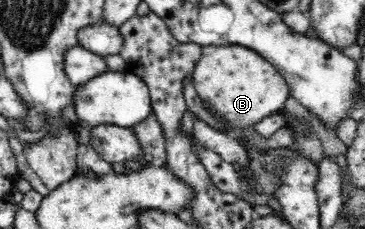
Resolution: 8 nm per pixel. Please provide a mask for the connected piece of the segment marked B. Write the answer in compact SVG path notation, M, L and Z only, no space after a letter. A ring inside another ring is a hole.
M240 45L202 47L201 57L191 78L203 107L218 123L223 123L218 131L235 139L249 158L258 160L270 150L288 148L295 142L292 133L285 129L266 139L254 128L264 117L281 113L291 94L282 74L254 50Z

